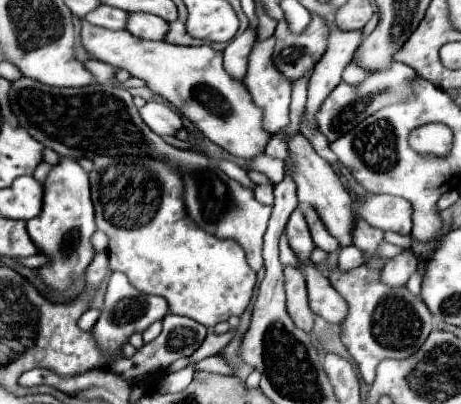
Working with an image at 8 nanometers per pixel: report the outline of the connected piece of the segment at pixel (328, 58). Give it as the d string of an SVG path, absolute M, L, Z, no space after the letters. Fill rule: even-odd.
M327 17L329 25L329 43L323 57L315 63L311 81L309 81L309 97L307 97L307 119L311 127L315 125L315 113L319 105L327 99L331 89L341 83L341 73L349 65L355 49L363 39L363 31L341 31L337 29L333 17Z

